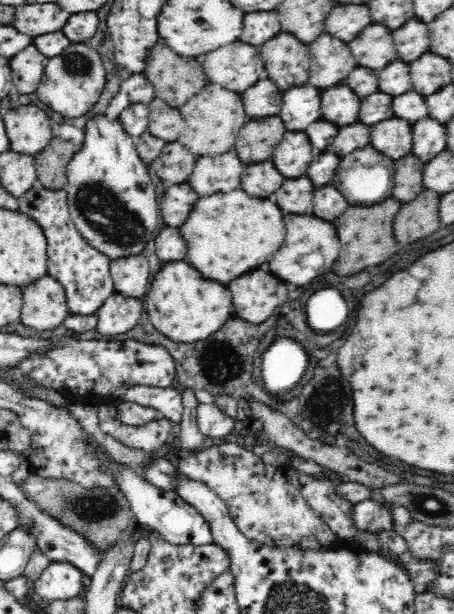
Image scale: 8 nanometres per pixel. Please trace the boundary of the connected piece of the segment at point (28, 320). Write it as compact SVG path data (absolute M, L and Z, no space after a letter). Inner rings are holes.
M43 276L21 290L21 322L25 326L35 330L51 330L70 316L65 290L55 278Z

